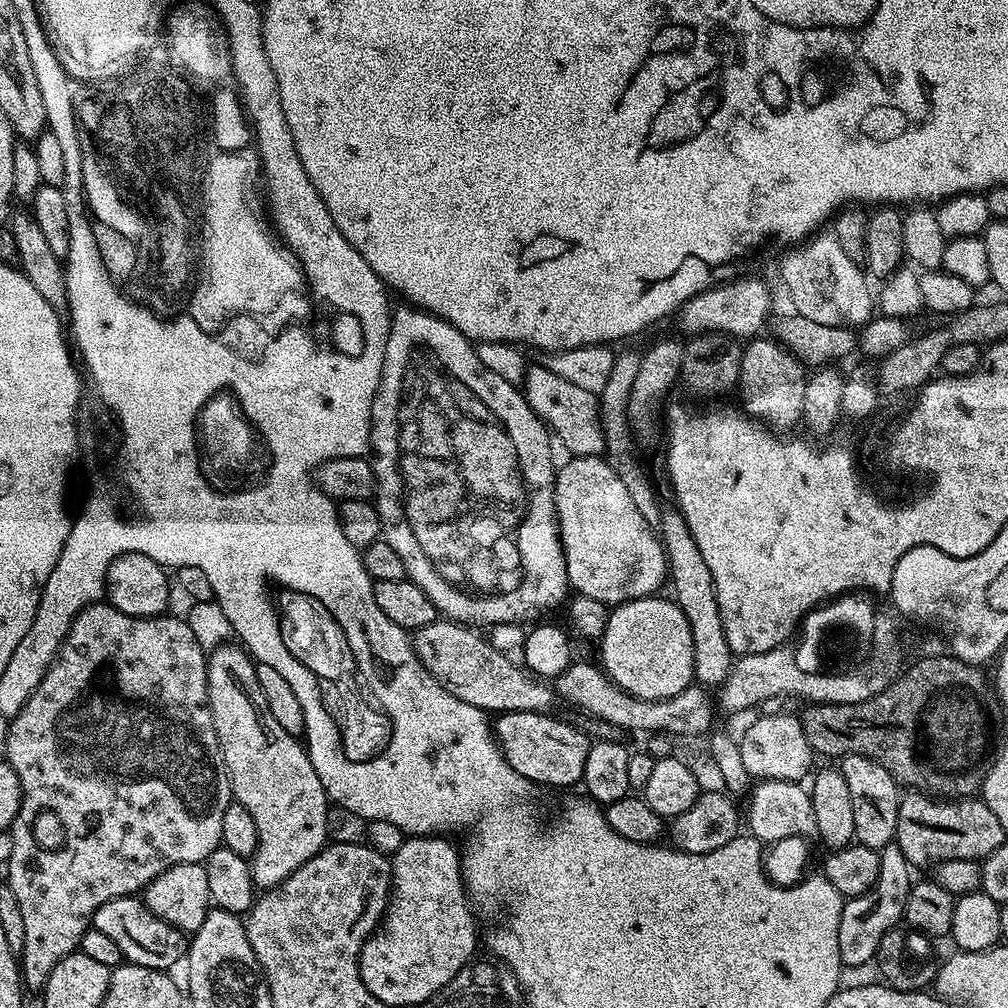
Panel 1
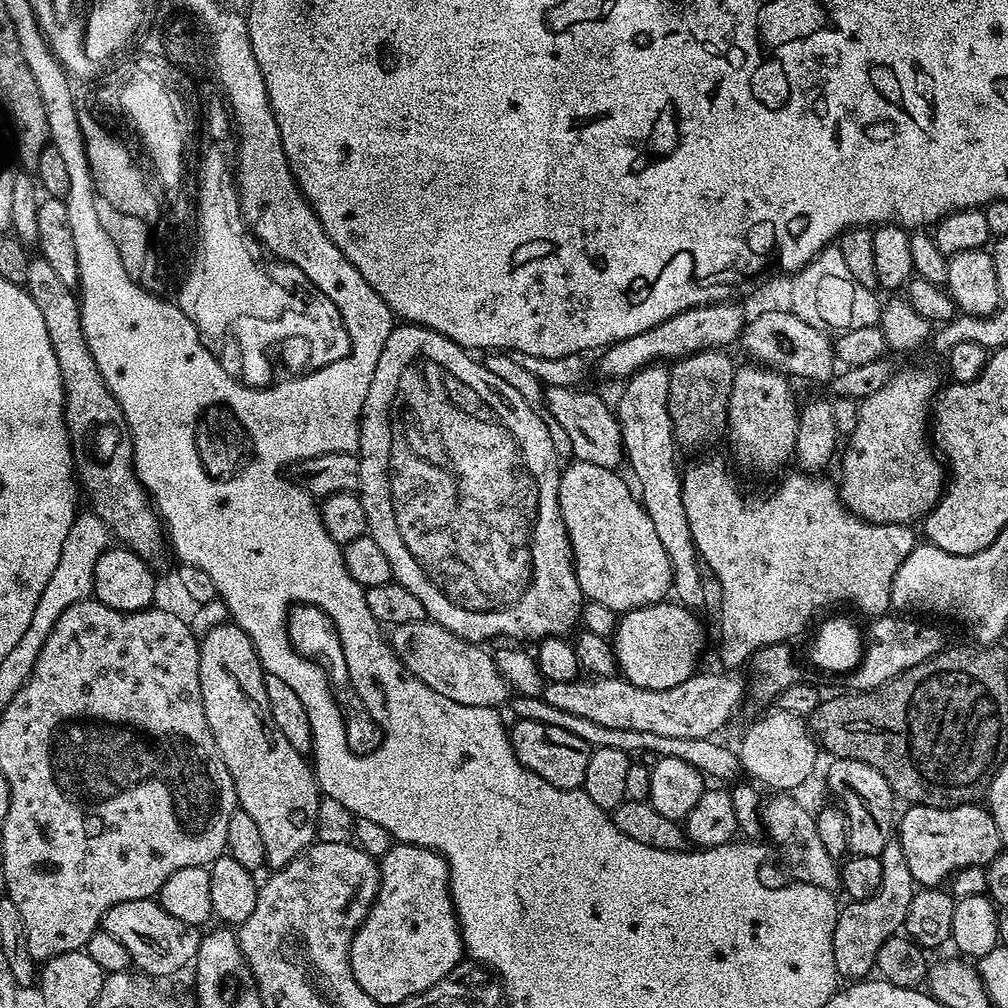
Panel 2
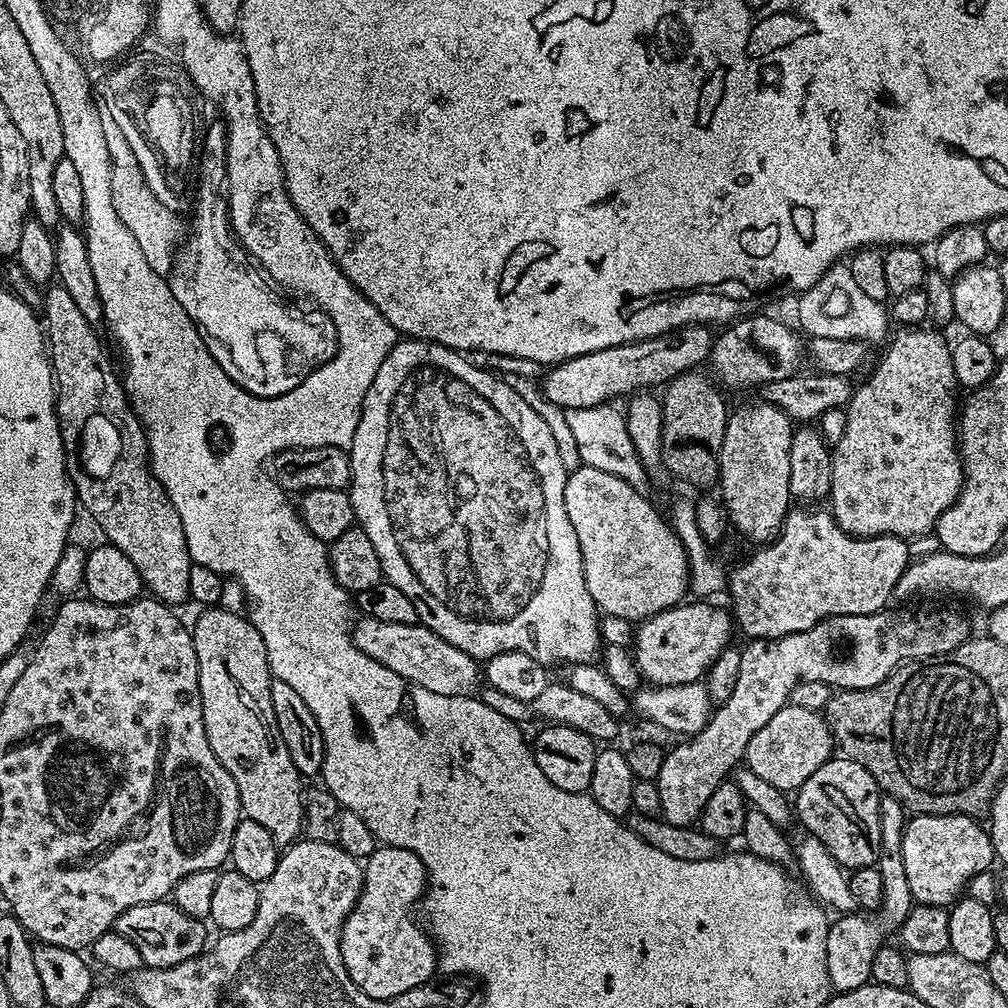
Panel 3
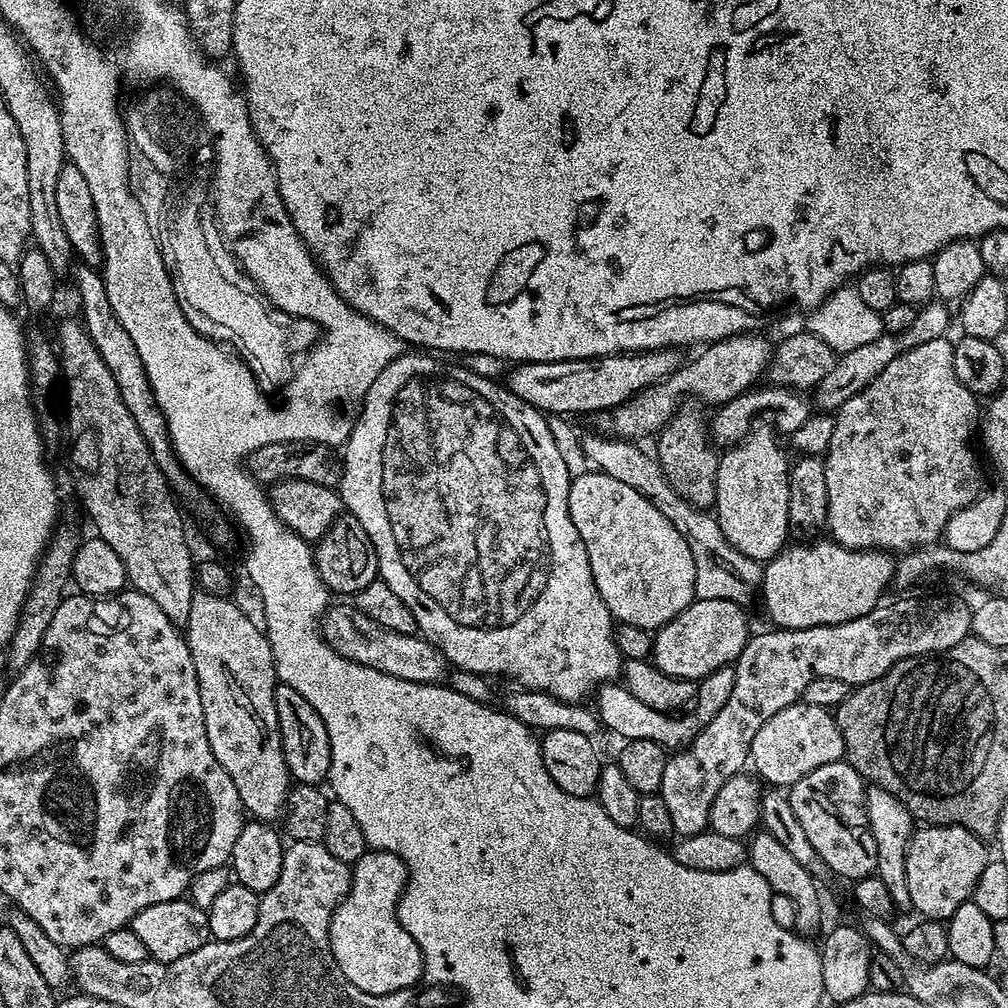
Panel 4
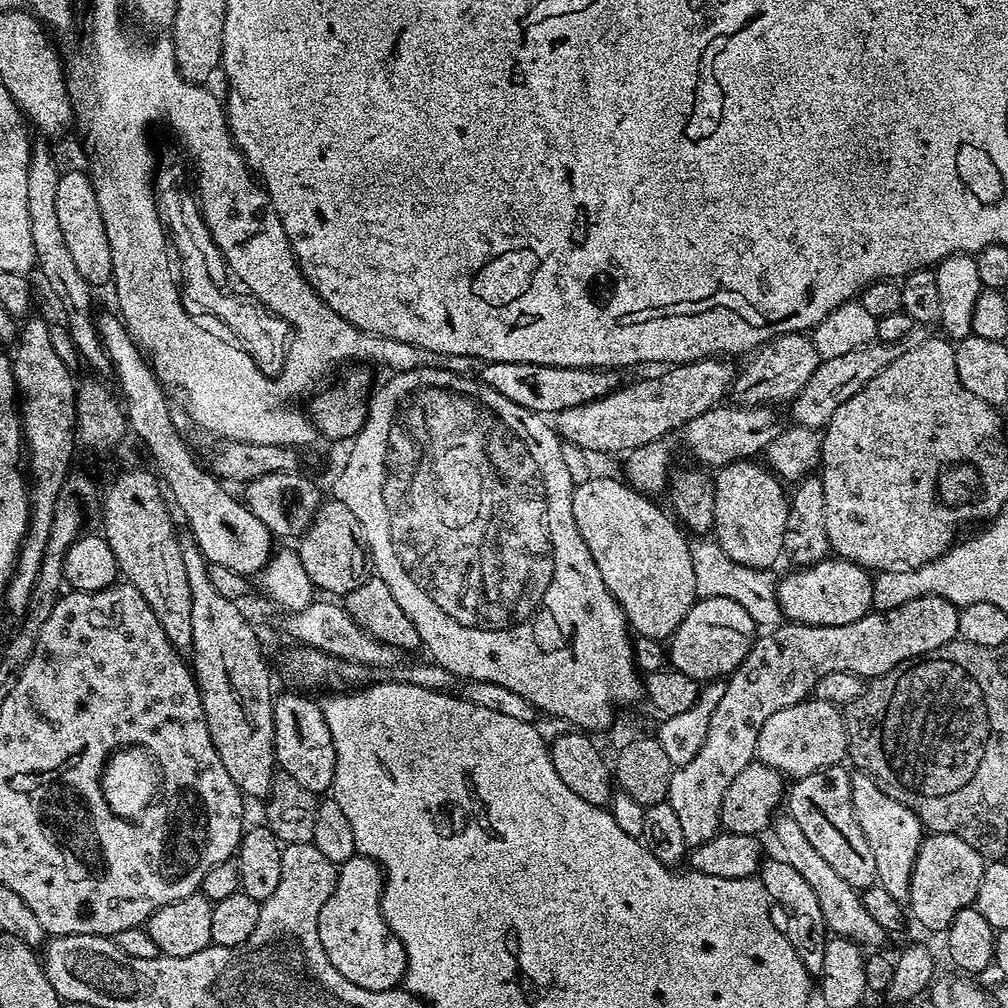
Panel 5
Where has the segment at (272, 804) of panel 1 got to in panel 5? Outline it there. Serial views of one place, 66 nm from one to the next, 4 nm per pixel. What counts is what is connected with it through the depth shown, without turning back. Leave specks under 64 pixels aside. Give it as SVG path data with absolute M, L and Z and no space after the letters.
M191 532L179 533L182 563L186 566L186 578L190 578L190 598L194 602L192 619L194 638L190 649L190 667L200 687L202 706L206 714L206 722L210 730L210 738L214 742L214 750L218 758L222 758L222 766L226 766L226 774L234 778L245 797L267 797L272 788L272 780L276 777L276 748L274 742L274 718L272 717L272 672L264 661L264 652L260 649L260 640L256 637L257 629L238 614L234 600L222 598L208 577L208 561L200 552L200 547L192 539Z

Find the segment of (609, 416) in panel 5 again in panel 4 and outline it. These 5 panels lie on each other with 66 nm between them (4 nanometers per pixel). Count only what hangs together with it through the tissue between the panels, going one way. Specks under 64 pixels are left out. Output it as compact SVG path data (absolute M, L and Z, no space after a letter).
M746 332L743 336L731 336L725 340L715 340L712 344L707 345L692 361L681 363L680 369L674 374L670 374L662 382L652 384L649 388L644 388L636 395L631 396L624 404L619 404L617 408L611 409L608 420L607 431L613 437L623 438L635 441L636 436L655 437L660 430L667 426L668 420L671 419L676 412L679 412L685 402L696 402L692 400L701 400L704 404L712 404L711 406L719 406L730 402L734 398L738 398L744 392L749 391L757 383L755 382L759 376L763 377L768 369L768 365L772 359L774 351L773 345L768 345L768 340L764 336L760 336L756 332Z

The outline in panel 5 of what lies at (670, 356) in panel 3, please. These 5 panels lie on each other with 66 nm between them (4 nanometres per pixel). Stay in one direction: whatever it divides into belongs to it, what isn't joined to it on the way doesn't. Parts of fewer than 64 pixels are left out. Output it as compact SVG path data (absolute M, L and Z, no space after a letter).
M487 361L478 373L479 379L498 390L502 398L518 402L531 412L555 414L570 410L570 406L582 406L582 402L594 402L606 394L616 391L617 373L603 368L567 368L566 366L542 366L534 362L494 362Z

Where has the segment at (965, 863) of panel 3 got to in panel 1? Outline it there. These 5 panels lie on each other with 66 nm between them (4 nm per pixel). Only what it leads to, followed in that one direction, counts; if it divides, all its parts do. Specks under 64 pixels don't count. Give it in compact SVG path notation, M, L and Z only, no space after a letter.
M909 791L900 797L894 843L913 866L935 866L950 858L983 861L1006 843L1002 822L980 798L937 798L927 792Z

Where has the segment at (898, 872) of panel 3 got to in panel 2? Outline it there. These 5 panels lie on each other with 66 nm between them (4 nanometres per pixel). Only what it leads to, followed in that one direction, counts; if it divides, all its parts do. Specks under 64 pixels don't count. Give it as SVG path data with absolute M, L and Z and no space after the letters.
M899 839L886 842L880 855L882 862L882 886L871 900L848 902L839 909L834 926L834 966L837 977L845 981L863 980L876 967L876 955L882 950L882 942L886 938L897 935L906 922L906 910L910 910L910 902L918 887L910 874L910 865L906 863L906 854L902 854Z

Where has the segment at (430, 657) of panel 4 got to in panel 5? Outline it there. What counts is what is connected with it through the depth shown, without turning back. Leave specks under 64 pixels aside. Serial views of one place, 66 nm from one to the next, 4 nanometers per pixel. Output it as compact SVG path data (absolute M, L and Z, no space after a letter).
M314 600L303 610L289 613L282 622L283 632L303 647L318 649L319 652L328 653L340 660L383 668L391 667L397 661L396 650L364 634L364 631L350 618L343 605L332 600L325 601Z

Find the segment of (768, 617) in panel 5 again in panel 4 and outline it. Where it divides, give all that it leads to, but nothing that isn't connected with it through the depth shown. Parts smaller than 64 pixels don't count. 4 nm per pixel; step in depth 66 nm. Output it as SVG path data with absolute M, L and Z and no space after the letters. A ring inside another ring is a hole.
M588 436L584 440L584 456L589 460L593 469L610 474L610 478L618 478L618 482L626 482L626 486L634 486L638 494L642 494L662 515L670 518L674 530L686 538L690 546L690 554L694 554L694 590L697 600L729 600L741 606L747 605L751 596L757 595L760 579L764 570L759 560L746 558L722 534L715 515L703 509L695 508L690 502L680 497L671 488L670 482L663 476L657 461L649 457L631 440L623 438L609 438L604 436ZM605 436L605 437L604 437ZM608 439L608 440L607 440Z

